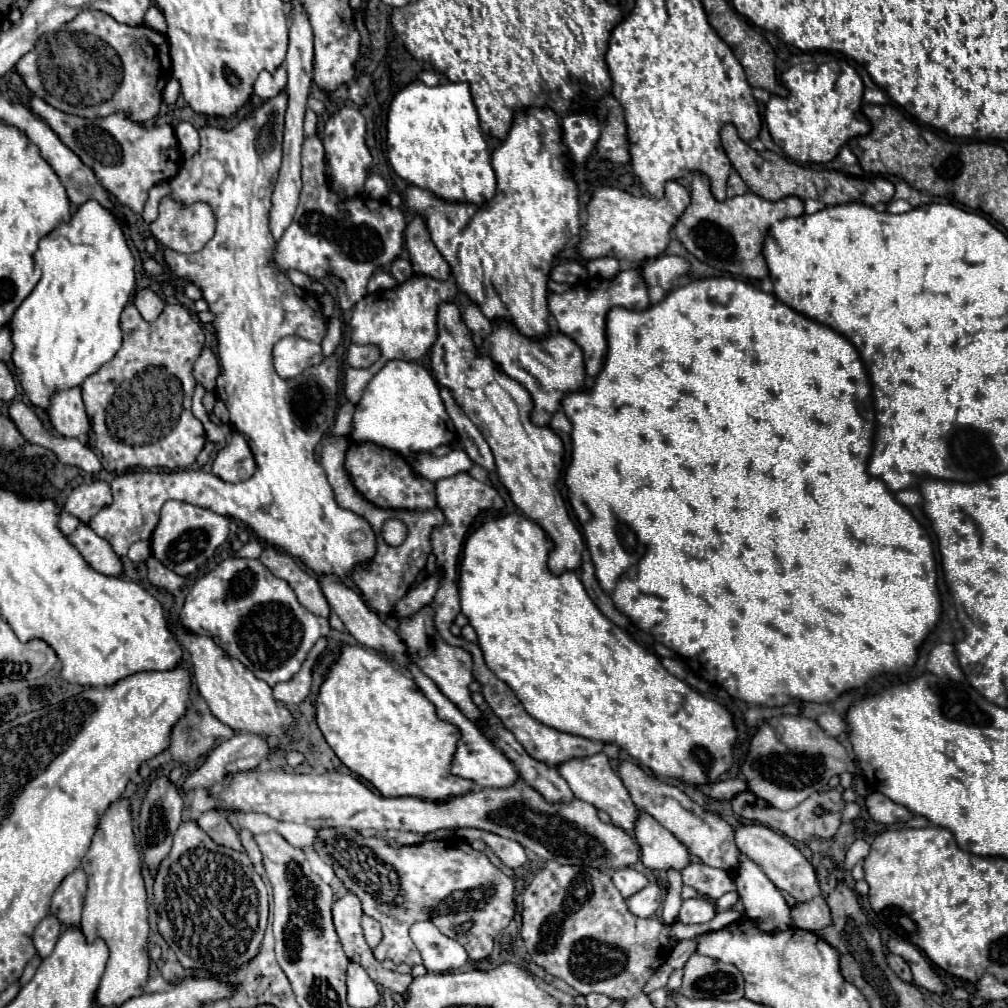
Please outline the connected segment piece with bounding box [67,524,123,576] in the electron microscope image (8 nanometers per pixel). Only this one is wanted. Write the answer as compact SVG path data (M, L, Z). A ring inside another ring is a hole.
M79 524L77 530L67 536L67 540L77 548L77 552L93 570L105 576L119 576L123 572L121 558L113 552L111 544L99 538L87 524Z

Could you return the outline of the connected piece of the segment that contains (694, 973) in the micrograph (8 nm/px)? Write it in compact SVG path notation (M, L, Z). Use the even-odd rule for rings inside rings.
M695 952L683 966L679 992L687 998L739 1000L743 998L743 976L735 966Z

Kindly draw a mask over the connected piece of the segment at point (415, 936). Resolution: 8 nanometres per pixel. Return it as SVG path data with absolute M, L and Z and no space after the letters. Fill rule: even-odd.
M430 920L411 926L411 940L415 942L423 958L423 966L429 972L451 972L467 962L465 948L455 938L443 936Z

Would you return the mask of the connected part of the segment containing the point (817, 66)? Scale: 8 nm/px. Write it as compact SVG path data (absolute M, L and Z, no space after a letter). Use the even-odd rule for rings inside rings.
M807 52L801 56L793 56L781 74L781 82L787 86L789 94L783 96L771 96L765 106L765 122L769 128L769 134L773 142L795 162L807 164L825 164L837 156L837 150L847 144L853 136L865 136L871 126L869 120L861 112L861 100L863 100L863 82L859 74L847 64L845 58L831 56L827 52Z

